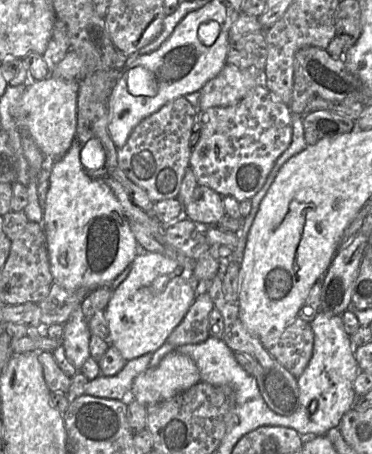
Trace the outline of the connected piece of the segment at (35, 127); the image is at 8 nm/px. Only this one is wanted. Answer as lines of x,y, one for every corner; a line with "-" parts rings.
50,75
42,80
28,80
28,83
30,85
16,102
18,130
26,127
43,156
56,161
69,150
76,135
79,81
68,81

